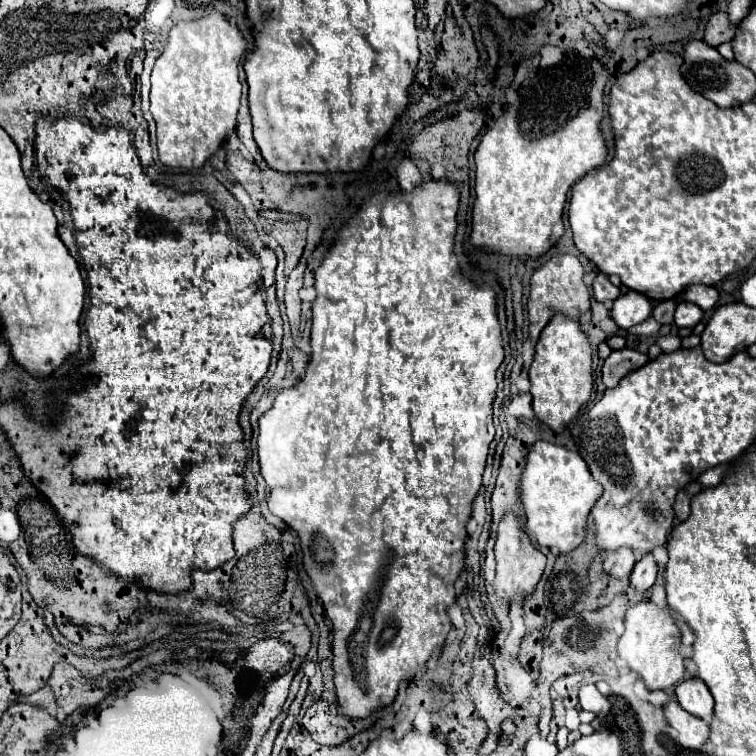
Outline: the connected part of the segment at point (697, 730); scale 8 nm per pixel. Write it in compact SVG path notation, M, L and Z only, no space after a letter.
M672 700L664 708L668 724L678 732L678 742L688 748L688 750L700 750L708 738L710 738L710 728L704 720L684 712L676 700Z

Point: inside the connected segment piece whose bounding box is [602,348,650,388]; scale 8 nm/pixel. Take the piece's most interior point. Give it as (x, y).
(621, 362)

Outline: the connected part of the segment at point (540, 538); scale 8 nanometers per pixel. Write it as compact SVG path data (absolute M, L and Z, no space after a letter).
M538 440L532 444L524 472L518 482L520 502L526 514L528 532L542 546L556 546L560 552L574 550L584 540L586 518L602 496L602 486L592 478L586 462L578 452L564 446Z

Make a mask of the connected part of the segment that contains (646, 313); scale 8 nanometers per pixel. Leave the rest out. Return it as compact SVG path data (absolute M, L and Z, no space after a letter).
M630 290L628 294L620 296L614 302L610 314L612 314L612 320L622 330L628 330L630 326L640 324L640 322L644 322L644 320L648 320L652 316L652 304L644 294L638 294L638 292Z

